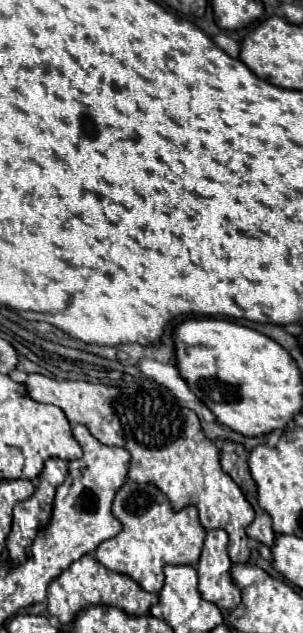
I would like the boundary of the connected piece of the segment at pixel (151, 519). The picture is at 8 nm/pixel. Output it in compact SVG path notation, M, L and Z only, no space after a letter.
M125 481L113 499L111 511L123 525L121 533L101 543L95 551L95 559L109 571L131 577L147 593L159 593L165 565L197 565L205 529L199 523L195 507L173 511L169 499L155 485Z

